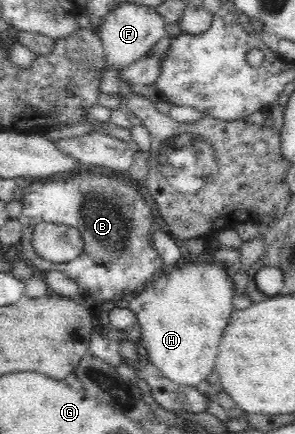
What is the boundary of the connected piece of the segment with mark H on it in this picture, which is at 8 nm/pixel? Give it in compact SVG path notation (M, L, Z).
M219 259L204 263L182 262L173 268L167 268L154 278L153 283L121 302L136 314L141 328L140 338L150 362L174 384L196 387L204 382L215 368L220 338L231 314L236 310L231 304L233 289L226 276L226 265Z

